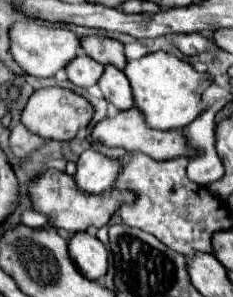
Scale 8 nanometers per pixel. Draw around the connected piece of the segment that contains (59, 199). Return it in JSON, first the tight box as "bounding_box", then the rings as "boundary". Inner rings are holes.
{"bounding_box":[29,170,135,234],"boundary":[[[47,170],[43,176],[37,176],[33,180],[33,184],[29,186],[29,194],[33,200],[33,208],[37,212],[45,214],[49,218],[51,226],[63,228],[71,234],[83,232],[89,226],[95,226],[95,228],[105,226],[109,222],[109,218],[123,204],[131,204],[135,200],[135,194],[131,194],[129,190],[117,190],[117,188],[111,188],[105,194],[87,194],[77,188],[77,182],[73,176],[59,172],[59,170]]]}

